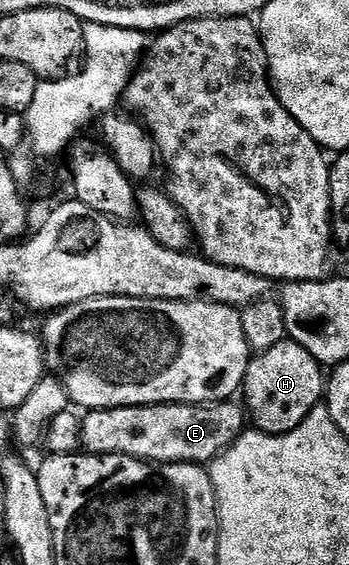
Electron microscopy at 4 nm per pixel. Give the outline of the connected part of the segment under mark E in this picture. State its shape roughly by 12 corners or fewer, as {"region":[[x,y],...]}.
{"region":[[241,401],[117,406],[82,418],[81,449],[144,462],[219,458]]}

